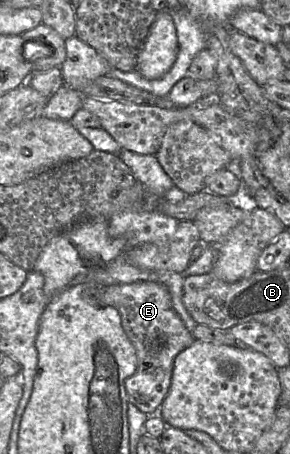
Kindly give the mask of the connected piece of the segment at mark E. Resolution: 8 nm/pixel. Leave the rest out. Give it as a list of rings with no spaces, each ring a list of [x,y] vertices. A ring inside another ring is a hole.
[[[141,281],[105,286],[100,288],[100,300],[119,311],[122,327],[135,348],[137,369],[124,382],[128,403],[150,414],[169,392],[176,356],[191,346],[195,338],[173,308],[170,292],[160,283]]]

